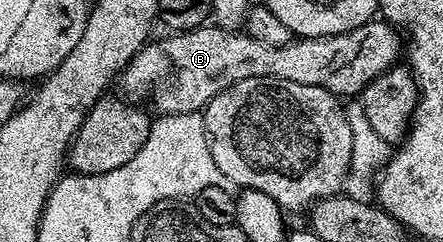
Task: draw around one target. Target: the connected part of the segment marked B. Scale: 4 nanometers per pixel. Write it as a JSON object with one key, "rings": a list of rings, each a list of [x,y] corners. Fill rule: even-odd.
{"rings":[[[369,21],[353,31],[321,39],[297,38],[276,47],[265,39],[224,30],[217,25],[169,34],[169,39],[149,41],[124,66],[122,80],[129,100],[149,99],[151,110],[160,115],[185,115],[200,111],[230,85],[250,77],[298,81],[298,85],[321,87],[337,97],[356,97],[374,77],[397,66],[402,55],[402,35],[387,21]]]}

